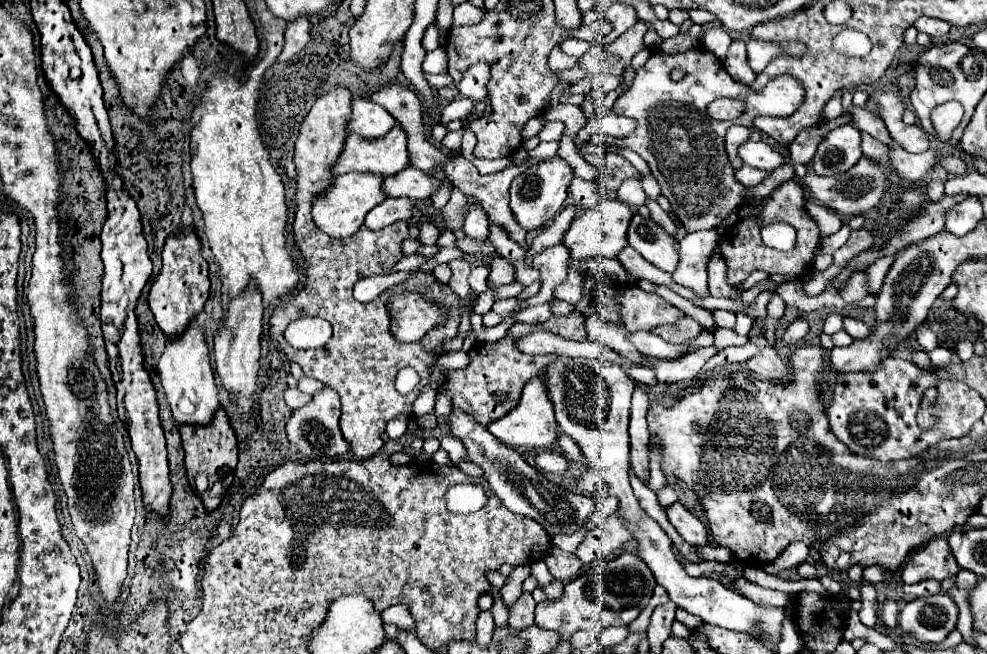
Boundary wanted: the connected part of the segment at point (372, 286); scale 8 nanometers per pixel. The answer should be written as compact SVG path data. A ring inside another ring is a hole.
M400 271L400 273L390 273L390 275L374 275L374 277L366 277L360 279L354 285L354 299L360 303L368 303L372 299L376 299L382 291L410 279L414 275L414 271Z

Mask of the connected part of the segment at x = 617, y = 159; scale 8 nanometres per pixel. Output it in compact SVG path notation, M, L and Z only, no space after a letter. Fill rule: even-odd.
M606 153L604 167L598 169L598 175L600 175L602 193L604 193L604 189L606 191L616 191L620 187L620 183L630 179L630 177L640 177L640 173L616 153Z

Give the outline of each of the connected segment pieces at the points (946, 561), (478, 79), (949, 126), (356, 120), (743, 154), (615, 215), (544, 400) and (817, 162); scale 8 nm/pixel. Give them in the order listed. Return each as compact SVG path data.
M944 537L932 539L926 547L918 549L902 569L904 583L920 583L924 579L948 579L960 571Z
M474 63L472 67L468 67L464 71L464 77L458 85L458 91L472 99L472 101L484 101L486 99L486 83L488 83L488 75L490 75L490 67L488 63Z
M955 100L939 105L933 110L932 123L944 143L946 143L944 137L950 137L954 127L961 122L963 114L963 107Z
M366 99L352 101L352 117L348 121L348 131L368 139L376 139L386 135L394 125L396 121L392 119L392 115L378 103Z
M748 141L740 147L738 153L740 153L740 159L746 165L766 169L766 171L772 171L772 169L776 169L784 163L784 155L780 151L776 151L774 147L770 147L768 143L764 143L764 141L760 141L760 143Z
M602 199L598 205L586 209L582 215L578 215L566 237L564 237L564 245L570 249L574 259L588 259L588 257L616 257L626 245L626 231L632 219L632 209L626 203L620 201L612 201L612 199Z
M540 375L530 379L524 385L522 397L518 405L514 407L514 411L510 411L498 421L492 421L488 425L488 431L510 447L530 447L530 449L552 449L554 447L558 429L556 429L556 419L552 415L552 403L548 403L548 391L544 391L544 385L540 383Z
M848 123L832 129L818 145L818 151L812 159L816 175L838 175L848 171L862 157L860 149L860 131Z

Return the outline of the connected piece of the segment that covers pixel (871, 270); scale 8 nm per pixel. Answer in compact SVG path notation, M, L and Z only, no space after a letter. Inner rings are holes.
M882 257L872 267L868 267L866 275L868 275L868 285L872 287L872 291L880 291L884 277L886 277L892 263L894 263L894 257Z

